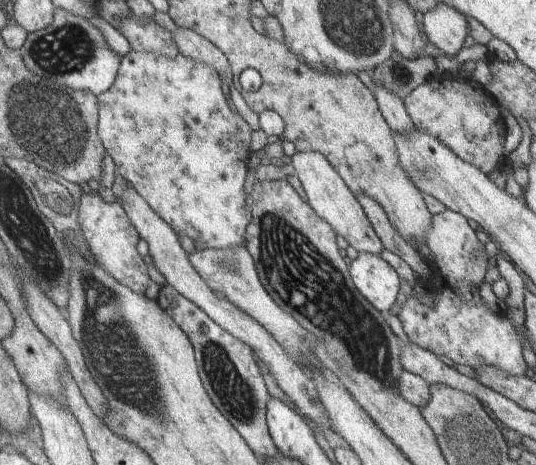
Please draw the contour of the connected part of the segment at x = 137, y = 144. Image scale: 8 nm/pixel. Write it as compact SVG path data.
M133 49L124 56L115 85L111 90L100 94L99 116L100 121L97 130L100 139L103 140L105 152L107 152L114 165L116 172L120 174L129 185L133 187L146 203L160 216L176 234L183 233L193 243L202 244L205 249L232 249L233 247L246 246L246 228L250 223L250 208L246 206L246 192L244 182L248 176L248 156L250 156L250 142L252 142L252 128L236 110L230 110L226 96L222 94L219 72L207 63L197 62L188 55L179 53L175 58L151 51L134 51Z

